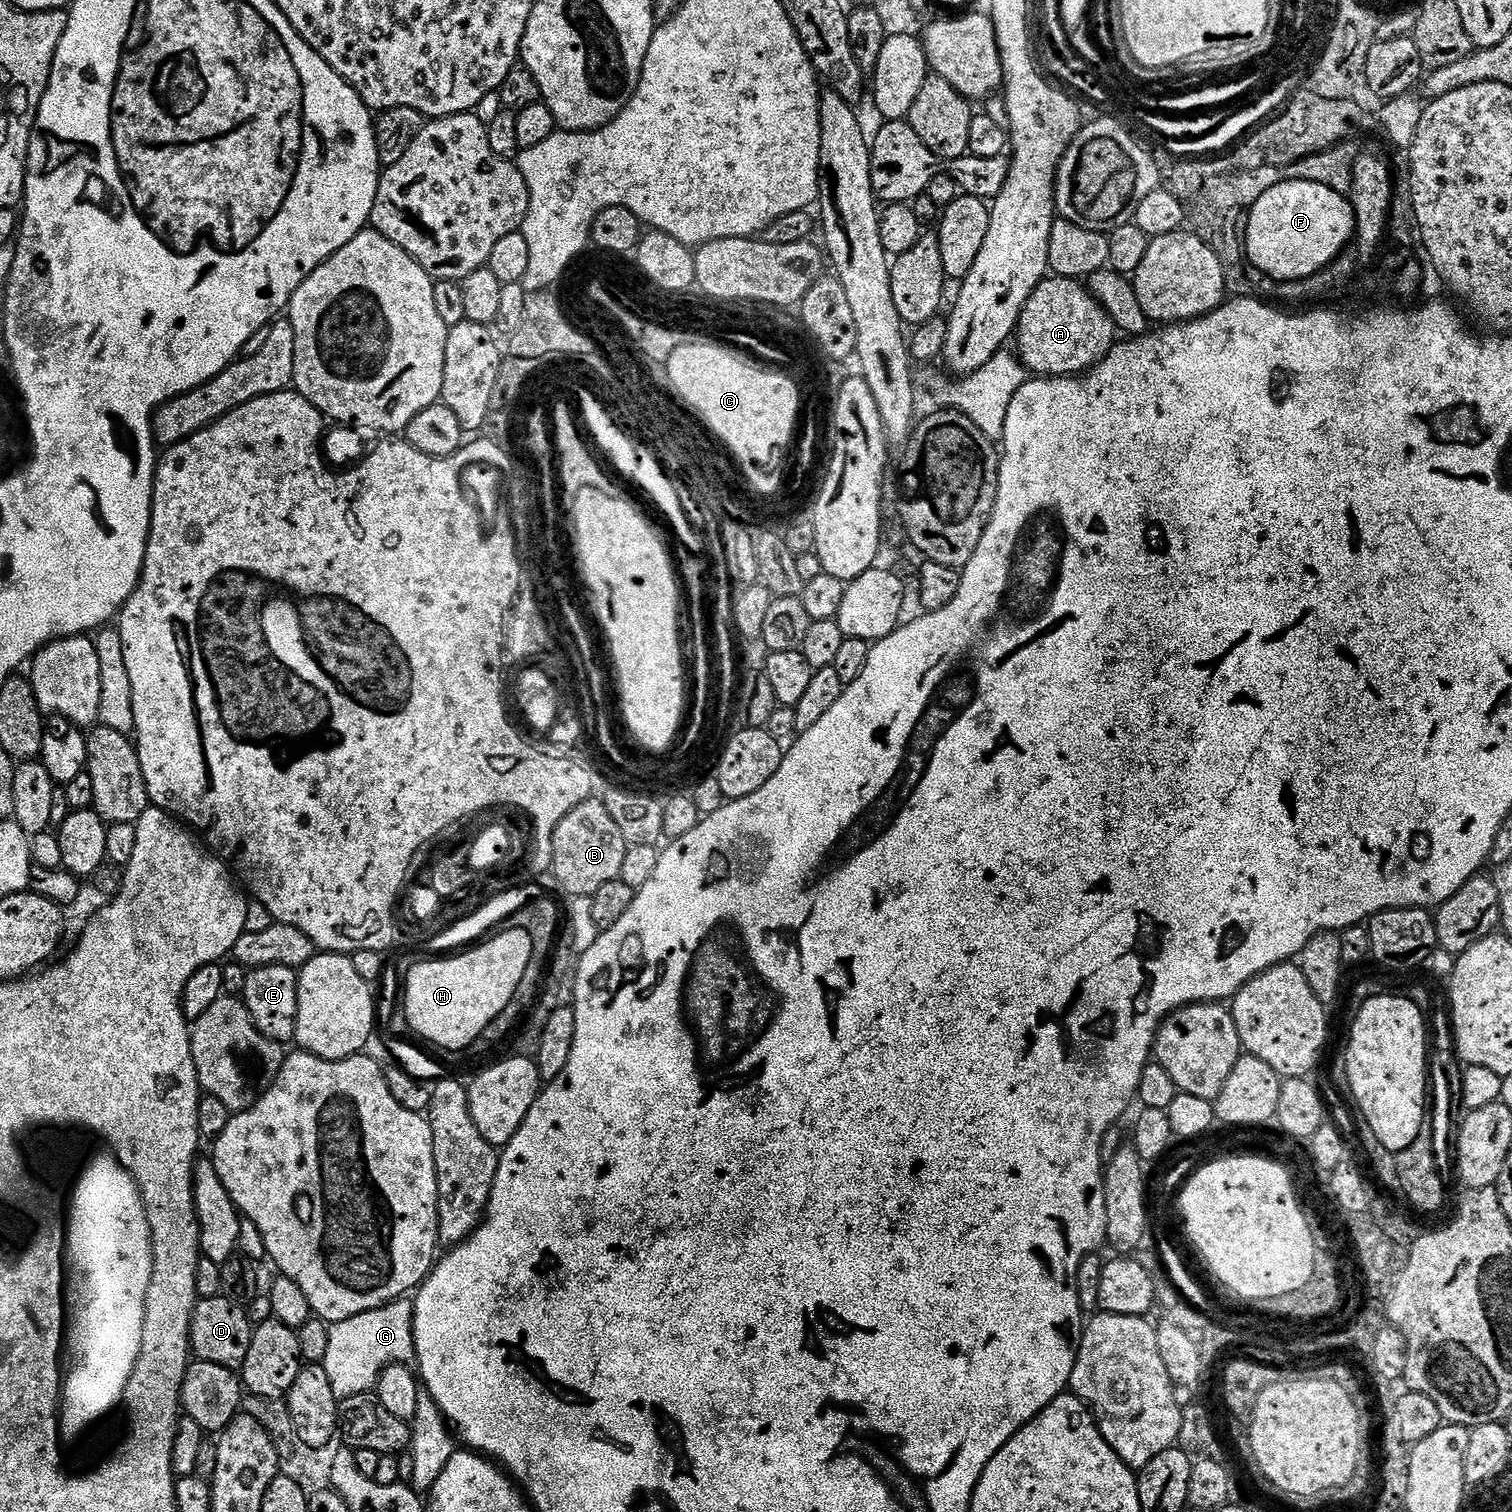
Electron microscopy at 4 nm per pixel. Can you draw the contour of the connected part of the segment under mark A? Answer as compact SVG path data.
M1072 278L1051 279L1038 285L1036 293L1031 293L1026 318L1019 321L1019 355L1025 369L1032 371L1033 368L1036 371L1033 373L1060 378L1065 374L1079 373L1076 372L1079 368L1087 369L1088 351L1096 352L1103 344L1111 345L1114 325L1110 314L1104 311L1104 305L1087 287L1079 288L1076 285L1079 283Z

